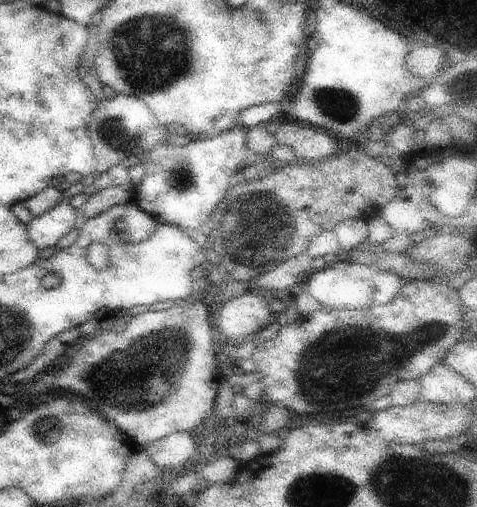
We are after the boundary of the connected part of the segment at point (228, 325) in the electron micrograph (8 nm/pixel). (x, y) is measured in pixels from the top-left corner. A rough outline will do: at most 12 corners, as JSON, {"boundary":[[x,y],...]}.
{"boundary":[[254,289],[213,312],[219,338],[255,338],[271,320]]}

